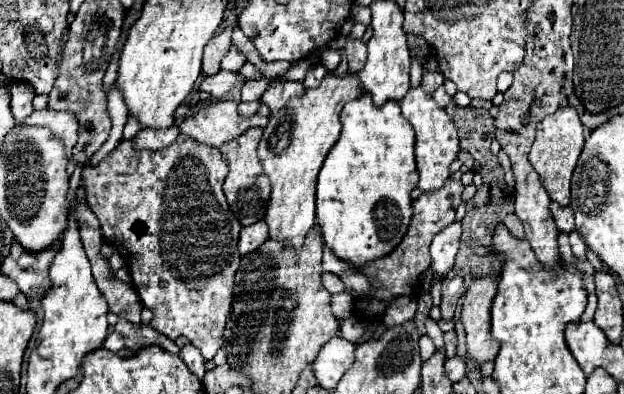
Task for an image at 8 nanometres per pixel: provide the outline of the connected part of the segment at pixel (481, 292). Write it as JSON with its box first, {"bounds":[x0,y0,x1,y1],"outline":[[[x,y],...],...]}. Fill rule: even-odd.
{"bounds":[462,277,500,364],"outline":[[[484,277],[474,280],[464,296],[462,324],[466,328],[468,356],[478,364],[494,360],[500,344],[490,334],[490,308],[496,296],[496,280]]]}

